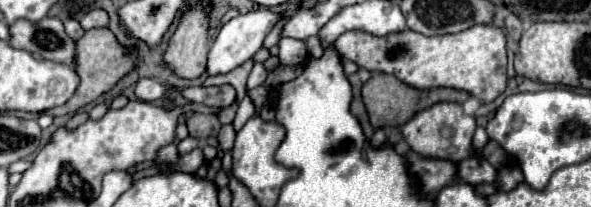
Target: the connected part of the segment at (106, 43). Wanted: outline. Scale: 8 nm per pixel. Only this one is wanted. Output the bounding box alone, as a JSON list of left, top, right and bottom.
[48,27,138,115]

